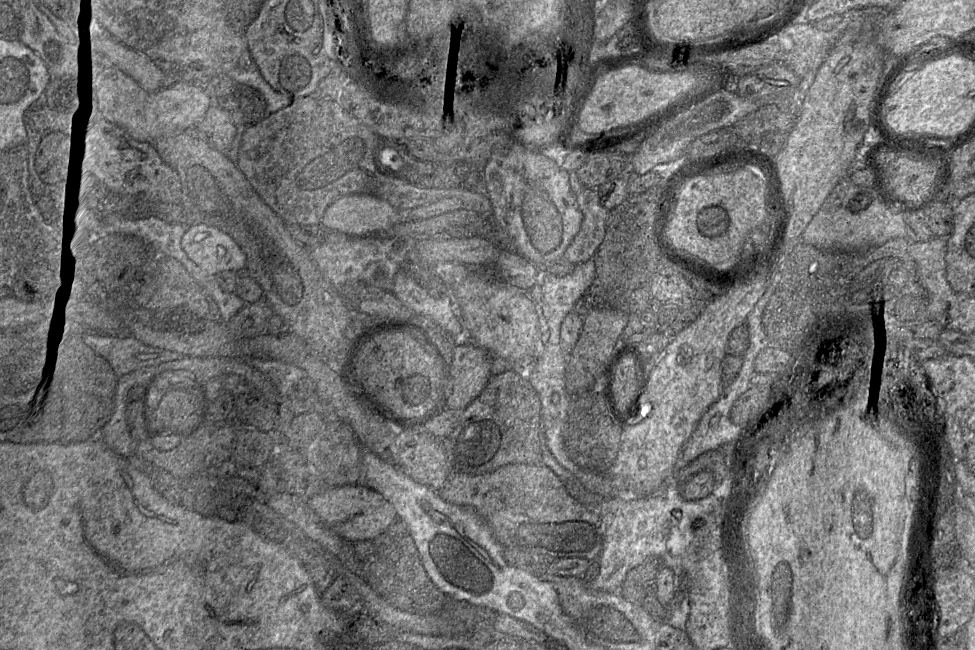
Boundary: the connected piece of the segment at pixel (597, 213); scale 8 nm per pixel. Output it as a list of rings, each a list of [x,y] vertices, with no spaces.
[[[584,187],[576,195],[576,201],[582,212],[582,223],[563,256],[573,264],[584,263],[594,257],[604,238],[609,215],[595,188]]]

